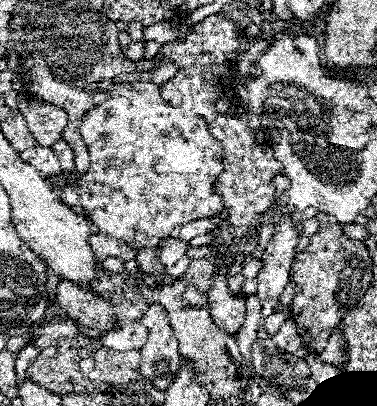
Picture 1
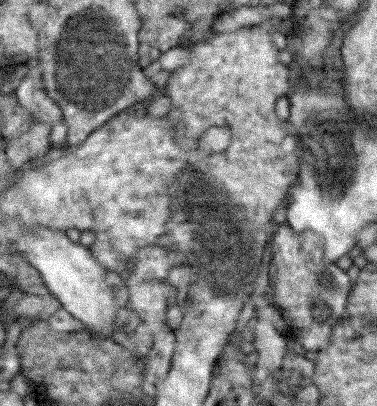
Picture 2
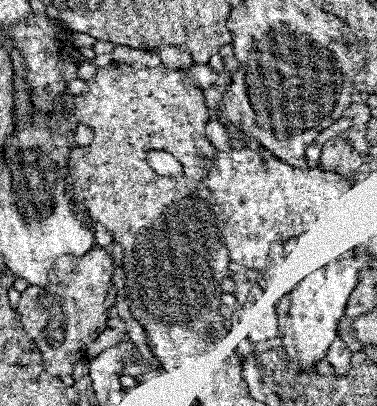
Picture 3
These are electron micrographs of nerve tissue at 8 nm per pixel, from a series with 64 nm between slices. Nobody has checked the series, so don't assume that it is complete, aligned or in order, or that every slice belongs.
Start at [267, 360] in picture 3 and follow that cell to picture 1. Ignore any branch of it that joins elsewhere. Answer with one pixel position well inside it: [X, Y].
[132, 337]

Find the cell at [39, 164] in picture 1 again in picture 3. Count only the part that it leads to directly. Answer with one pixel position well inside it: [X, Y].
[335, 154]

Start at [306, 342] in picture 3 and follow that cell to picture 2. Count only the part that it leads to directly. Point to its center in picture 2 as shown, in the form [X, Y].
[74, 277]

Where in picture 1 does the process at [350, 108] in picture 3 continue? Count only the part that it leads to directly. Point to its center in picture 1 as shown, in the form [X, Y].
[46, 122]

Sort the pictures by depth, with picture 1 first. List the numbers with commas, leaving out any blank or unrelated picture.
1, 2, 3

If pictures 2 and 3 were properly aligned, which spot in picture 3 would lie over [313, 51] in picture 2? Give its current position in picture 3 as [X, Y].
[43, 73]

